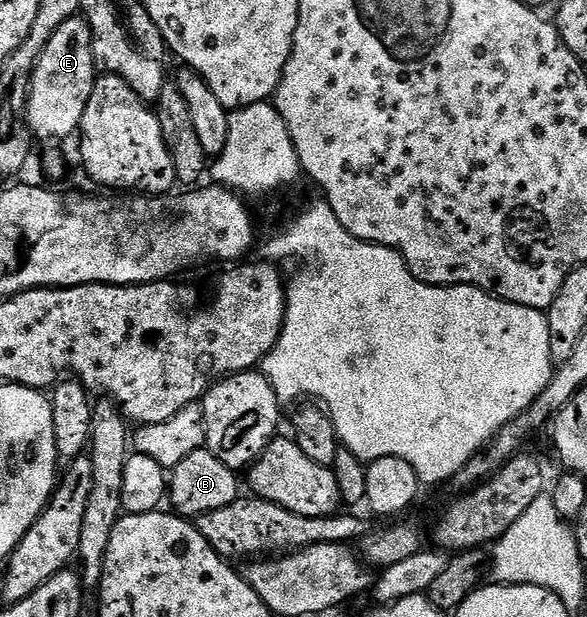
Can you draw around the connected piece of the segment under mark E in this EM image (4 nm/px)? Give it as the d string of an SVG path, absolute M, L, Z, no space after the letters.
M82 17L64 21L64 25L52 33L52 41L48 41L36 69L30 74L26 124L35 140L66 139L77 132L96 78L93 40L90 26Z

